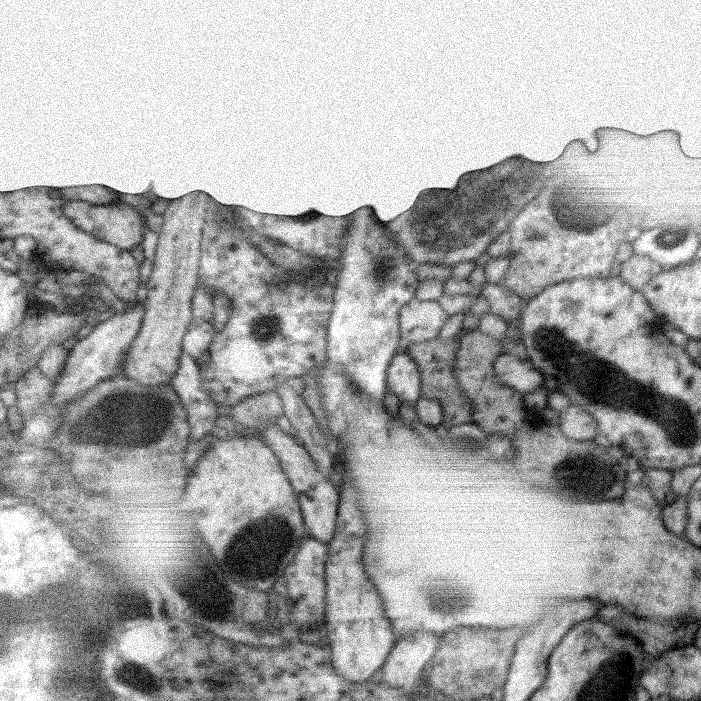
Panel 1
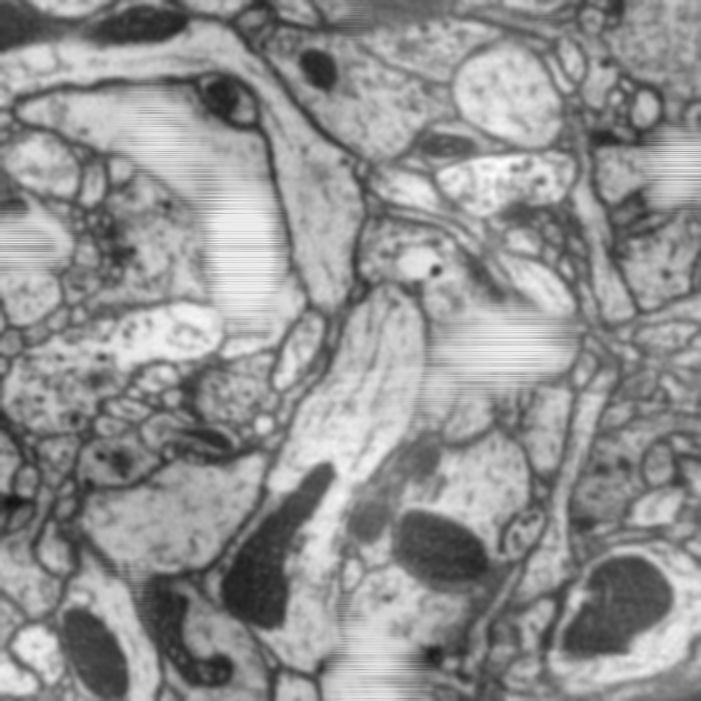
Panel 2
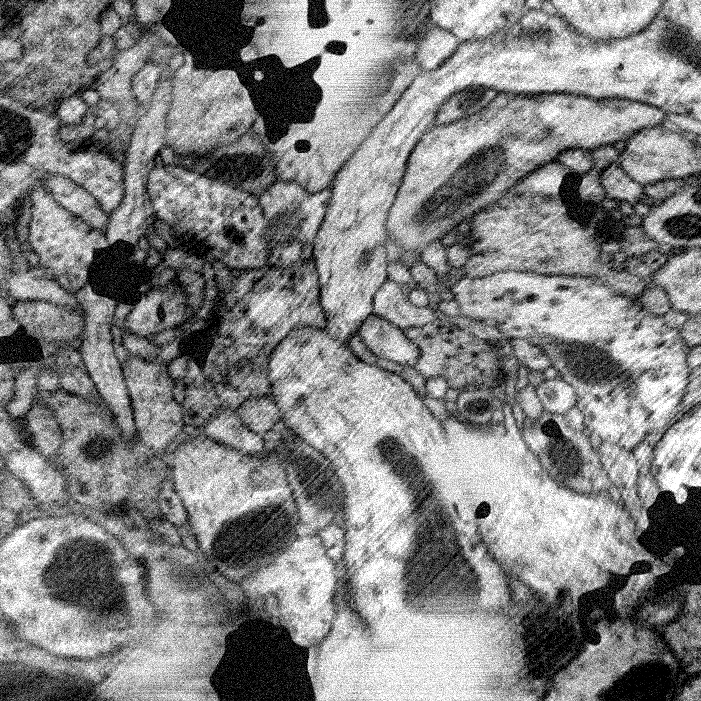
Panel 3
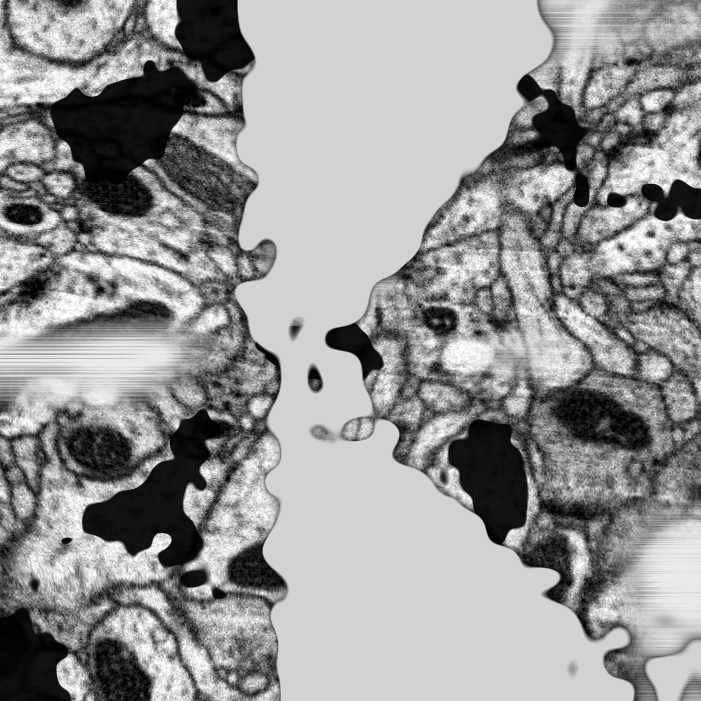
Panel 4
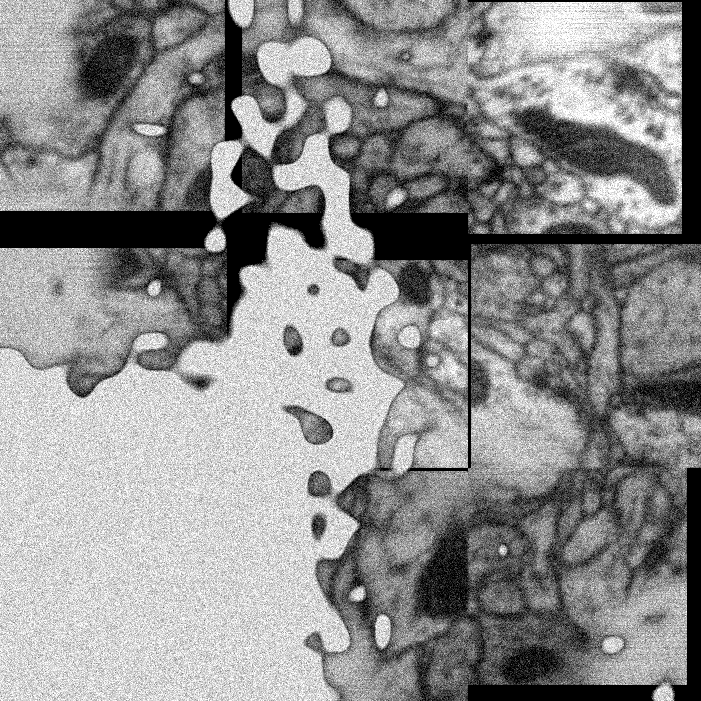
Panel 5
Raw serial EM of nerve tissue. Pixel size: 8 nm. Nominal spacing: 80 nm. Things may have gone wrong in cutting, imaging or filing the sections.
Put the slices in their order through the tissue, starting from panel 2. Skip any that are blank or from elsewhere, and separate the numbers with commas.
2, 3, 5, 4, 1

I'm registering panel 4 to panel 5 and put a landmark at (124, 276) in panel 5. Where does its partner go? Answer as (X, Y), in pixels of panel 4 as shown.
(89, 465)

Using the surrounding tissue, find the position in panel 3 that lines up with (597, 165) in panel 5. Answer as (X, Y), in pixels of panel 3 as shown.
(585, 377)

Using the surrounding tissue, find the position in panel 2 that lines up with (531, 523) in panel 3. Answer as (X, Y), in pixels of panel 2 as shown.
(167, 524)

